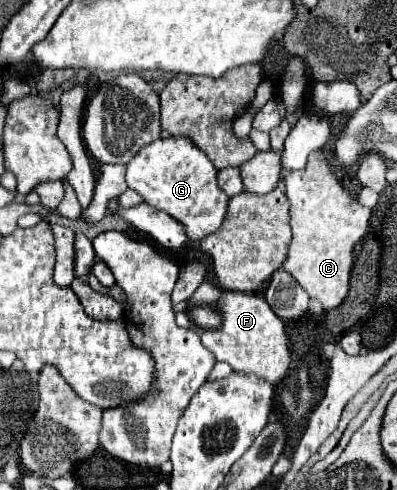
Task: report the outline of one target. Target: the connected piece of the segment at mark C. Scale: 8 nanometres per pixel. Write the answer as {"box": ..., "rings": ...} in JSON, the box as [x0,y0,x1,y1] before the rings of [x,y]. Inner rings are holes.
{"box":[283,150,371,310],"rings":[[[315,150],[315,154],[307,160],[307,166],[285,174],[283,182],[285,194],[291,202],[293,230],[293,240],[283,270],[287,270],[311,298],[319,300],[325,310],[337,308],[349,292],[351,268],[355,260],[353,250],[369,228],[371,210],[361,206],[357,198],[343,188],[323,150]]]}

